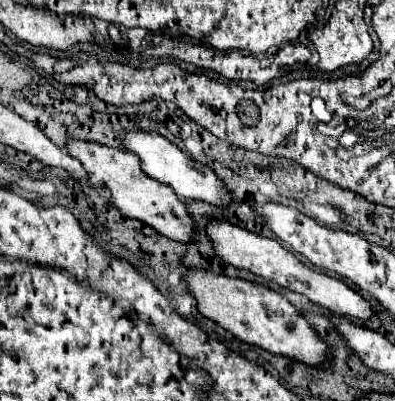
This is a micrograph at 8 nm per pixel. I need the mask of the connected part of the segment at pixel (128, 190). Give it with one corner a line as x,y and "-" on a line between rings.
68,138
66,140
66,150
70,152
72,158
78,158
82,162
82,168
88,174
88,184
96,188
98,192
110,192
108,202
118,208
124,216
136,218
140,222
150,224
156,228
160,234
180,240
180,242
190,242
192,240
192,218
186,212
184,204
178,200
178,196
168,188
166,184
160,184
158,180
146,176
140,168
140,162
136,156
130,152
102,146
98,142
86,142
78,138

